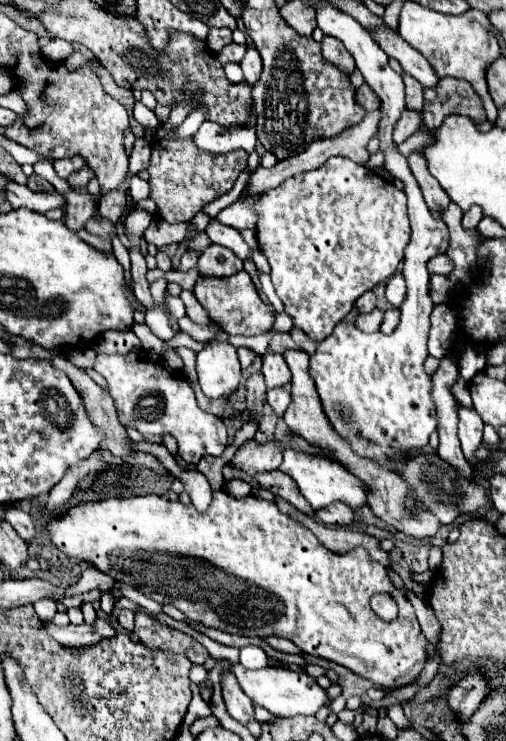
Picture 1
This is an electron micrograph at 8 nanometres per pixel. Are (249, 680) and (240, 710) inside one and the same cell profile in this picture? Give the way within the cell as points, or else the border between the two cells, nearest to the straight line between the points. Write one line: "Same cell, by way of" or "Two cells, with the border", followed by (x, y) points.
Two cells, with the border (229, 672), (237, 679), (244, 693), (249, 695), (256, 705)

